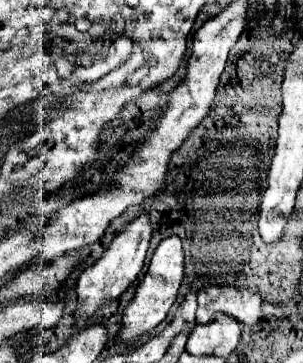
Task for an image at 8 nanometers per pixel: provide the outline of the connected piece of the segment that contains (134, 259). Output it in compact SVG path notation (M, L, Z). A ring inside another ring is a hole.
M141 215L139 219L135 219L133 223L129 223L125 227L125 231L121 231L119 235L115 235L115 239L109 243L107 251L89 267L83 269L83 273L77 279L77 321L73 327L83 325L91 315L95 315L97 309L109 305L113 299L121 297L121 293L137 279L137 275L143 269L145 263L145 253L149 247L149 239L151 239L151 225L149 225L149 217Z

